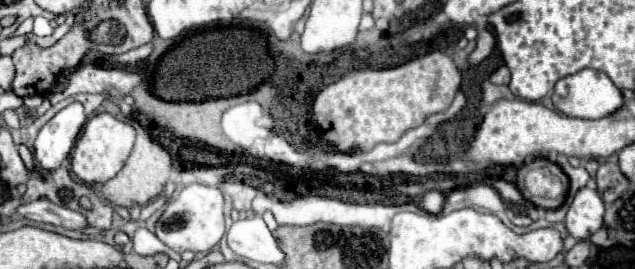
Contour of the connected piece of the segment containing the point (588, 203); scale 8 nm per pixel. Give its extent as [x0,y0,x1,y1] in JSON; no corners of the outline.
[565,187,603,239]

